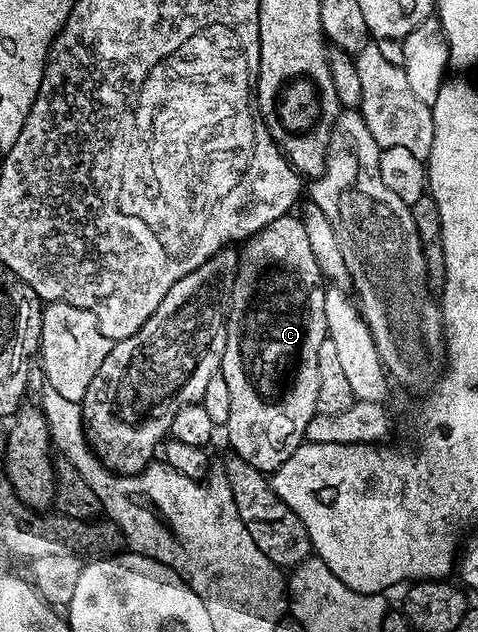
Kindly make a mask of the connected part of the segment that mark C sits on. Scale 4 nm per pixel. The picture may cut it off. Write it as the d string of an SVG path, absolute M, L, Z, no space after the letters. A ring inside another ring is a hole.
M287 215L268 223L241 246L238 274L226 319L226 346L221 373L228 383L231 408L224 433L230 440L233 456L252 463L270 475L282 466L306 441L308 423L318 412L316 395L320 391L320 343L328 340L324 319L327 288L322 285L318 257L310 242L306 225L295 215Z

